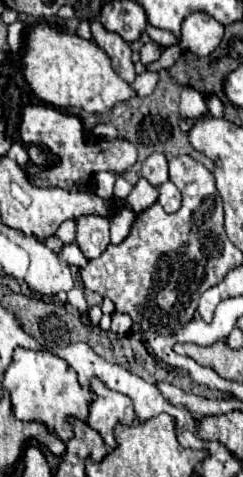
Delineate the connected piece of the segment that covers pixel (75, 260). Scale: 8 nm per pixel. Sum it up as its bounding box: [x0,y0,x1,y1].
[59,244,89,268]

